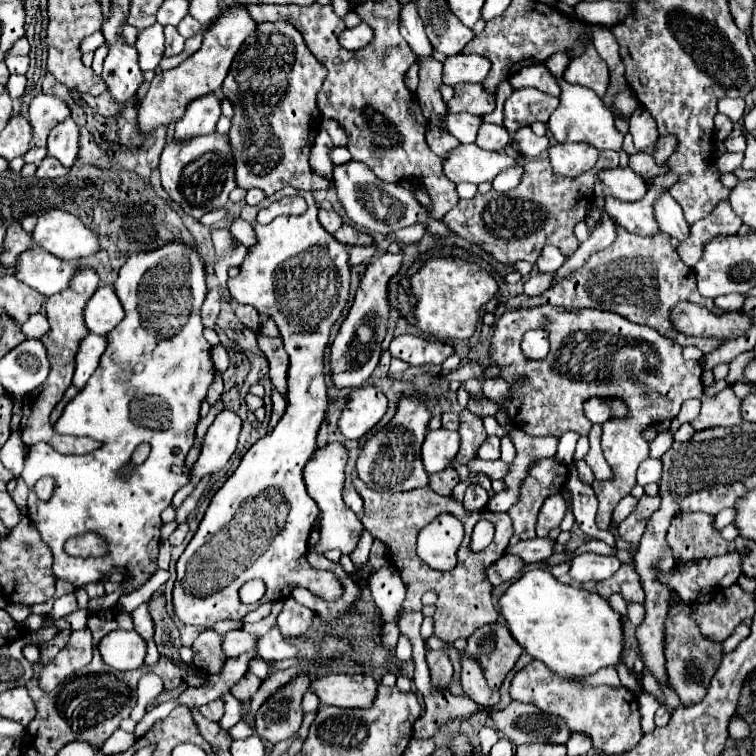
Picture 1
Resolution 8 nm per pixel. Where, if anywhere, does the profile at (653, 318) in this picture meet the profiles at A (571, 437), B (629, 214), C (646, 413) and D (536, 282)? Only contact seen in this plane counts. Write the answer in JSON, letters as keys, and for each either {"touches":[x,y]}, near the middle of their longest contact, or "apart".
{"A":"apart","B":{"touches":[636,233]},"C":{"touches":[605,310]},"D":{"touches":[536,295]}}

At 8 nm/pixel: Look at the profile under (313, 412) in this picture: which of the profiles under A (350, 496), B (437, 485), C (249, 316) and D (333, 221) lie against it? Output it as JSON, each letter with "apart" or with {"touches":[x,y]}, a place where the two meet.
{"A":"apart","B":"apart","C":{"touches":[250,305]},"D":{"touches":[322,225]}}

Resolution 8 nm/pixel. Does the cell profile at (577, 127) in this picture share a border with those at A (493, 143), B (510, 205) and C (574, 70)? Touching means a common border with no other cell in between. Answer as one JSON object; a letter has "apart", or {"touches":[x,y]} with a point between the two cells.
{"A":"apart","B":{"touches":[614,150]},"C":{"touches":[583,86]}}

